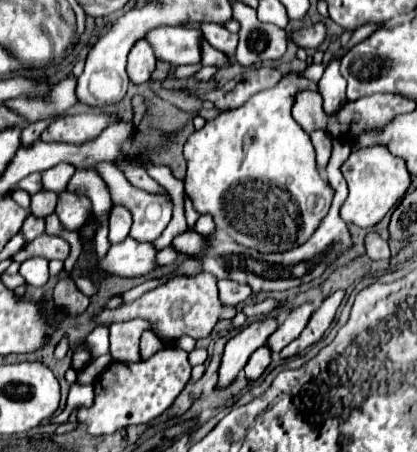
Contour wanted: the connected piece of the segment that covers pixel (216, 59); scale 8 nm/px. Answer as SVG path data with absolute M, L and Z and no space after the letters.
M200 41L200 53L202 53L202 65L216 65L216 67L226 67L228 65L228 57L220 51L216 51L212 45L208 45L208 41Z

